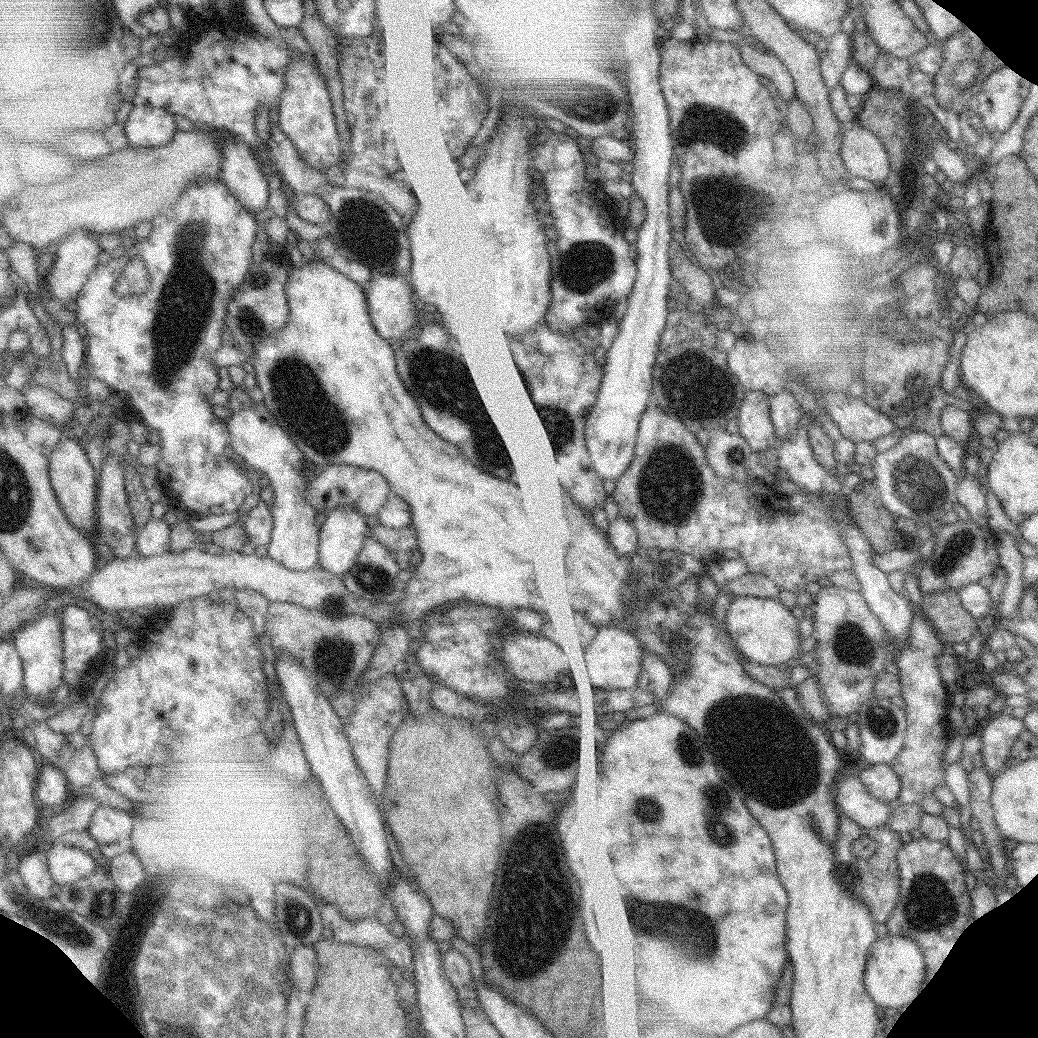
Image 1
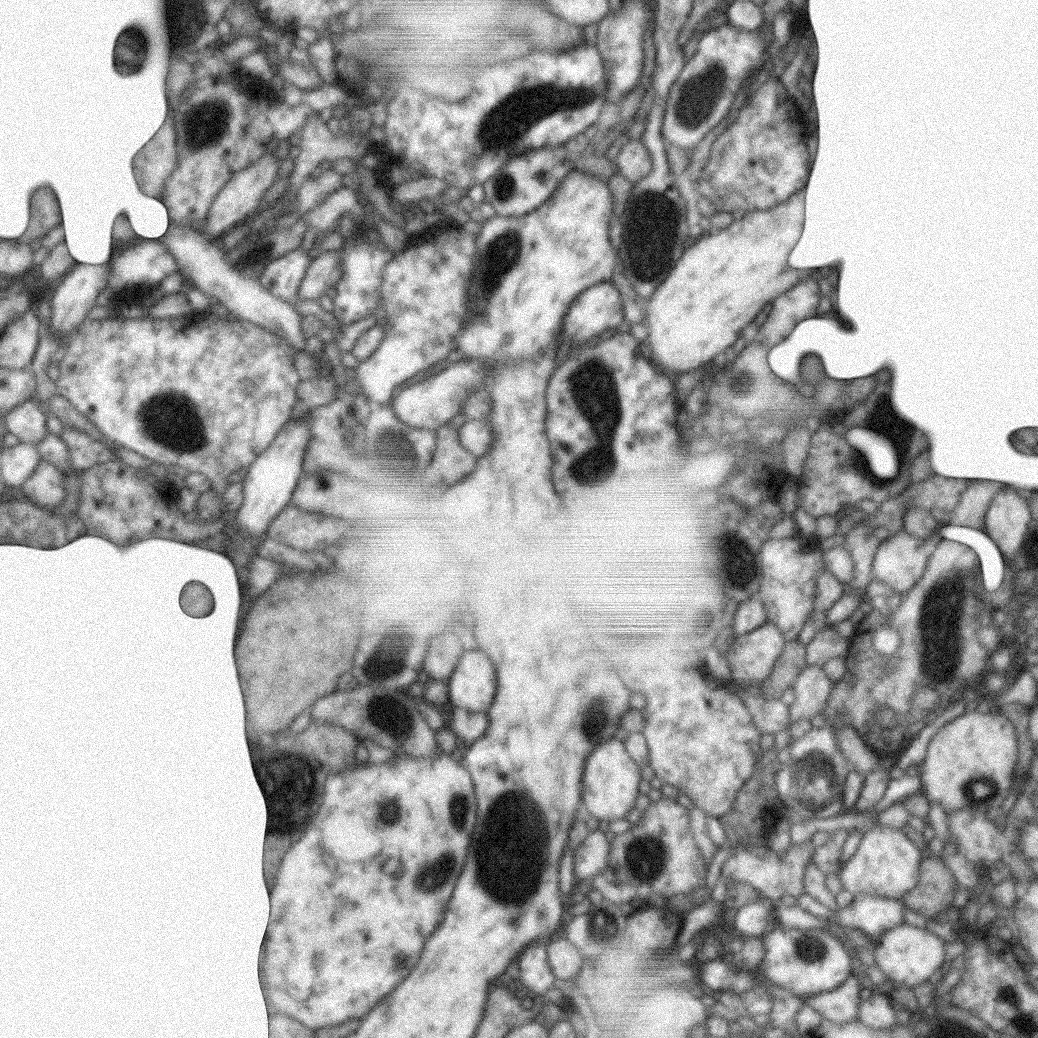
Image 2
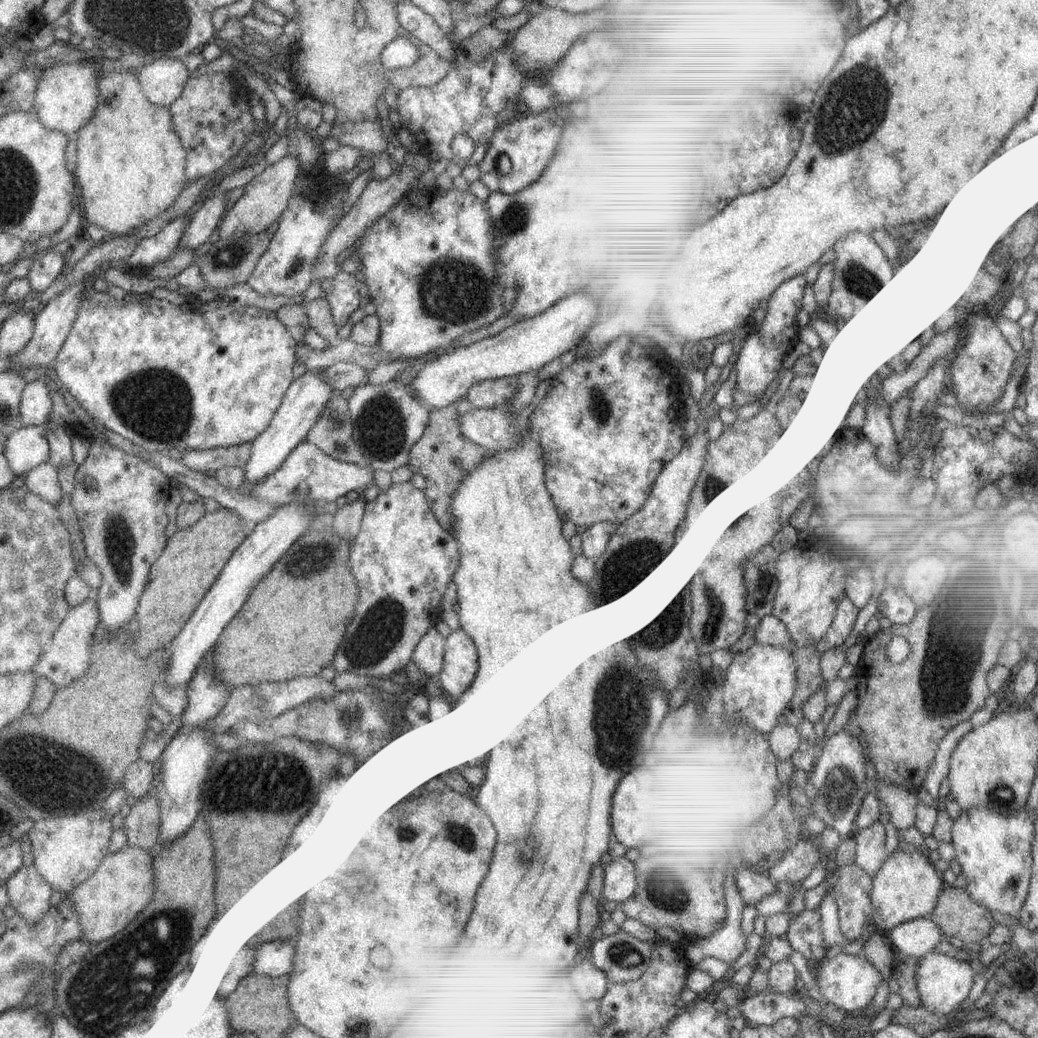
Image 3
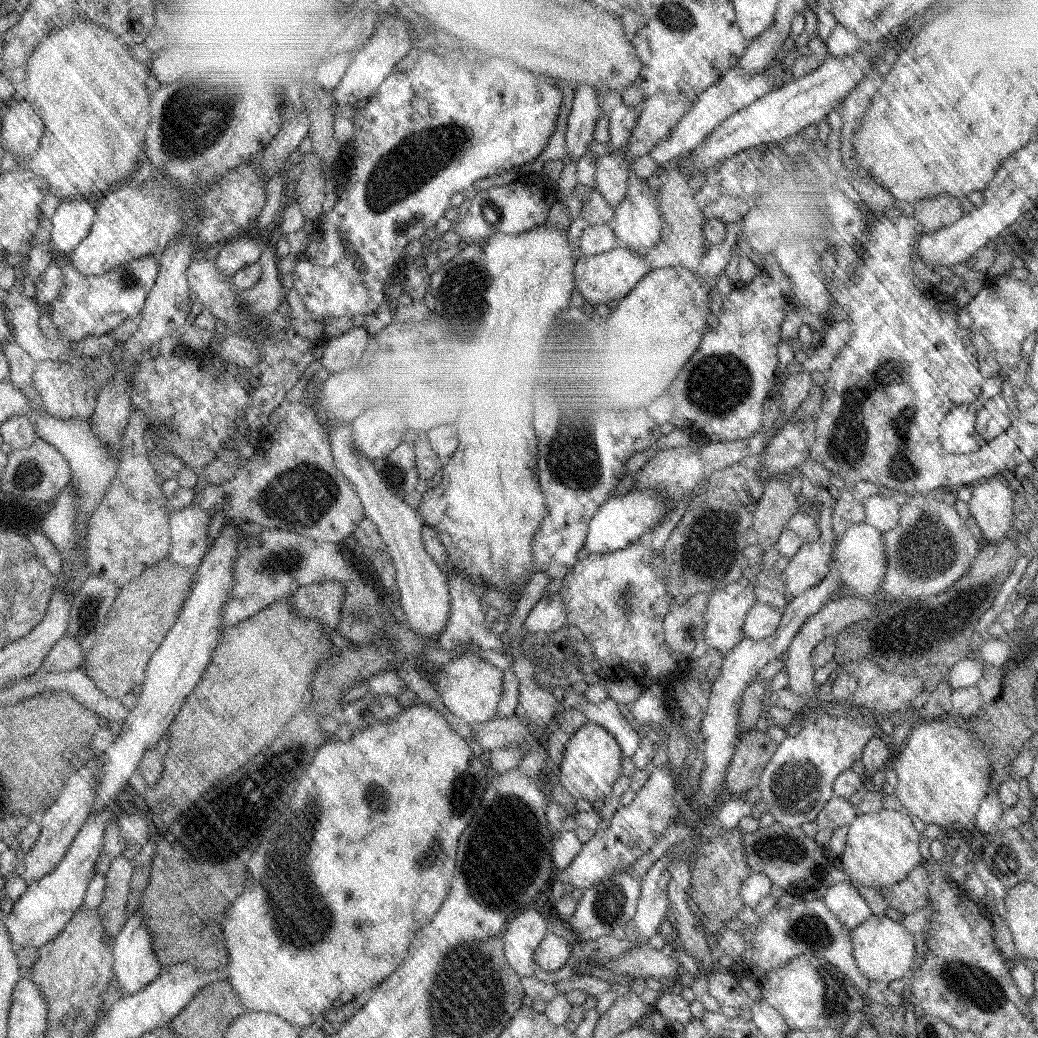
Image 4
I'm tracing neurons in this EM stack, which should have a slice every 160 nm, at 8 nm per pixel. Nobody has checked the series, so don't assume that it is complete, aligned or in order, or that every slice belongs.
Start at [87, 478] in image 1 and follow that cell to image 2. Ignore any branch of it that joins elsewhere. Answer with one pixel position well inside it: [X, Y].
[242, 194]

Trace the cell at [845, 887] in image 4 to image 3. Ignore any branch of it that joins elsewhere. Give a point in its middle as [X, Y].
[916, 938]

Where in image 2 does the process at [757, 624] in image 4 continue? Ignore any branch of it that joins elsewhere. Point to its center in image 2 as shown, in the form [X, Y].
[751, 657]

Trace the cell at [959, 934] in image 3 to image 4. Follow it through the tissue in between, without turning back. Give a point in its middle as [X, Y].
[912, 894]

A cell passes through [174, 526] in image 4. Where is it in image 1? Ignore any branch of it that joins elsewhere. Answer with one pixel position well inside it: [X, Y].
[290, 758]

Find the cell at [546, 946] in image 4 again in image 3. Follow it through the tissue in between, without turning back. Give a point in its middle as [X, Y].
[589, 983]

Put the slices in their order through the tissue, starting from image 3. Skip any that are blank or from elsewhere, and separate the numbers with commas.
3, 2, 1, 4

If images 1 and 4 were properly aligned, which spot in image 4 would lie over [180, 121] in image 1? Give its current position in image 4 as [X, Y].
[596, 9]

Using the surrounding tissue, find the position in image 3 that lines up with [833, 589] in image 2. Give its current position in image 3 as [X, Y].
[843, 600]

